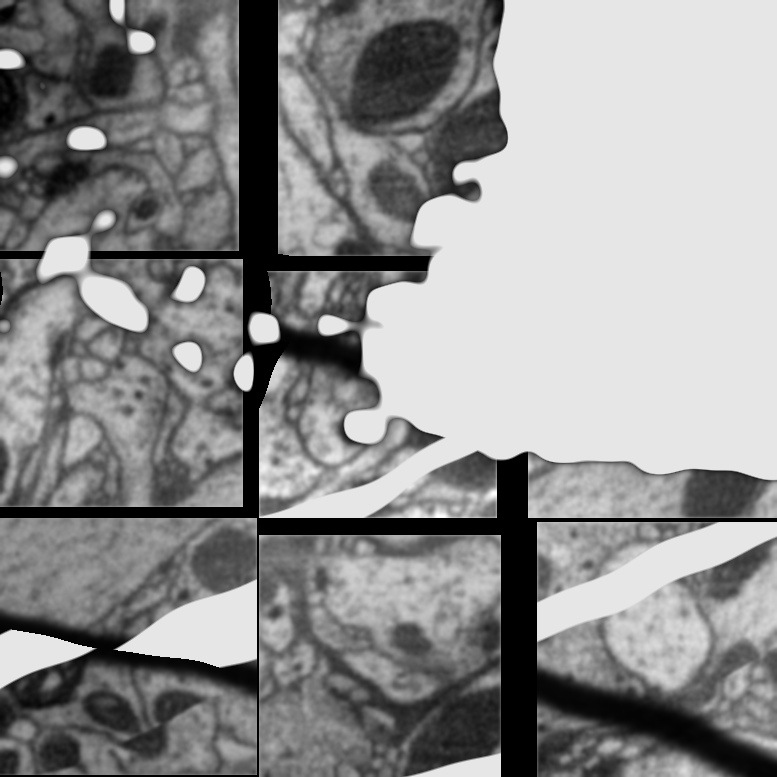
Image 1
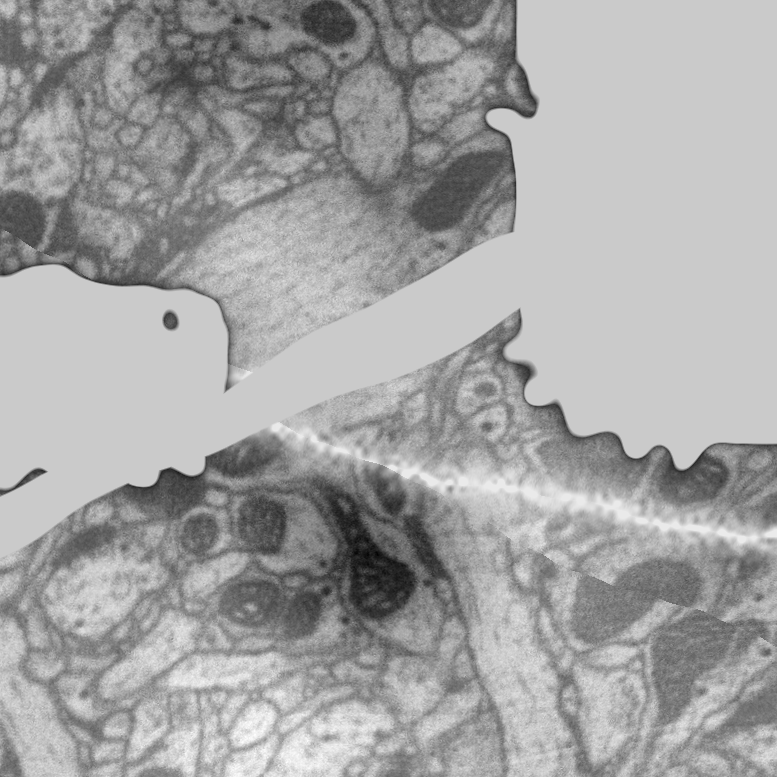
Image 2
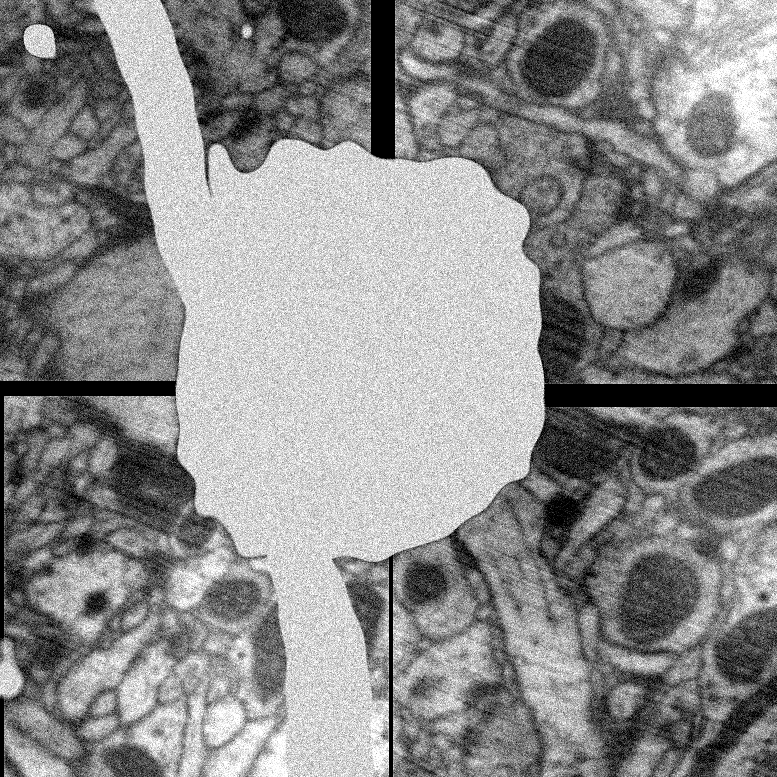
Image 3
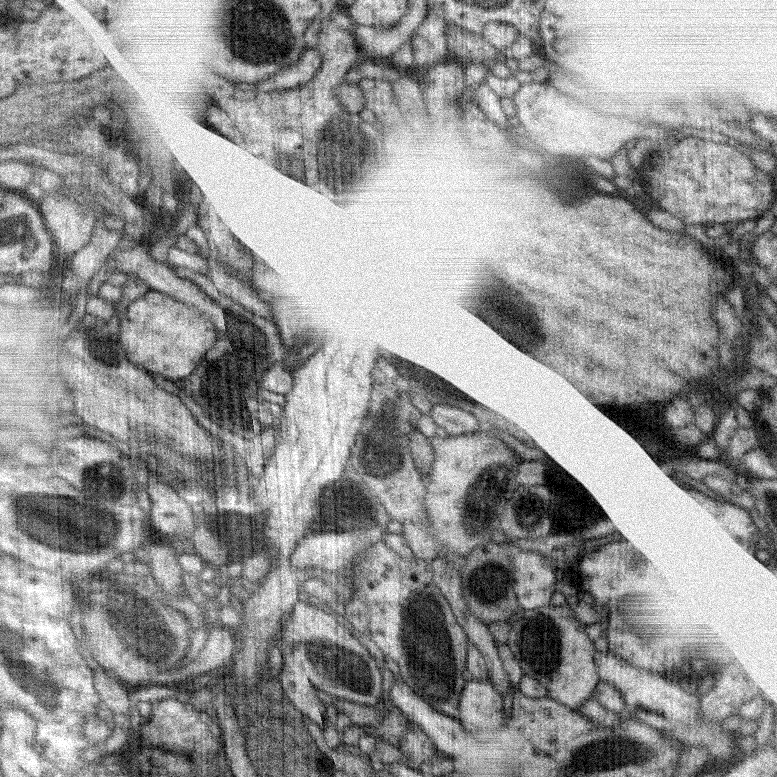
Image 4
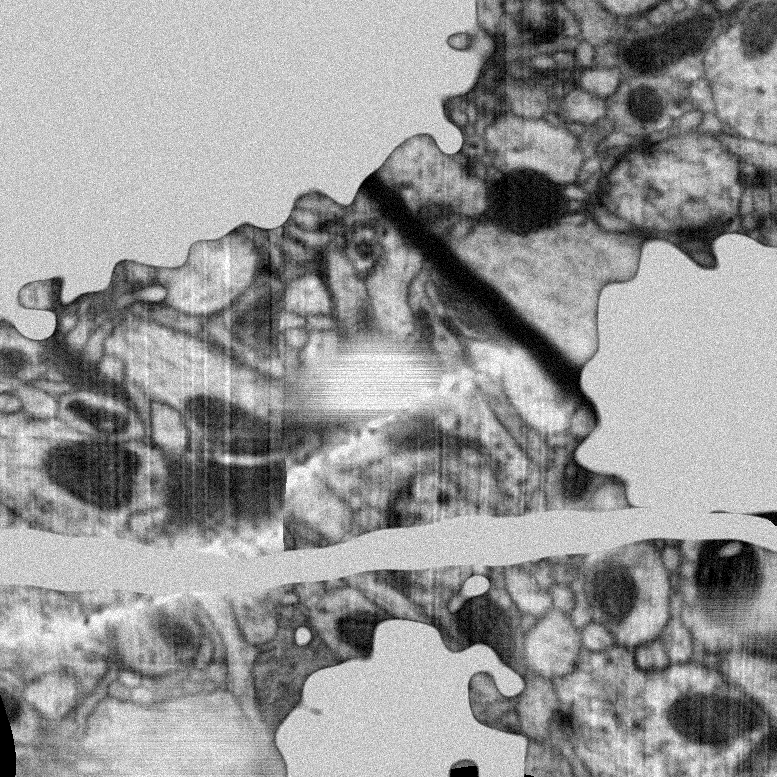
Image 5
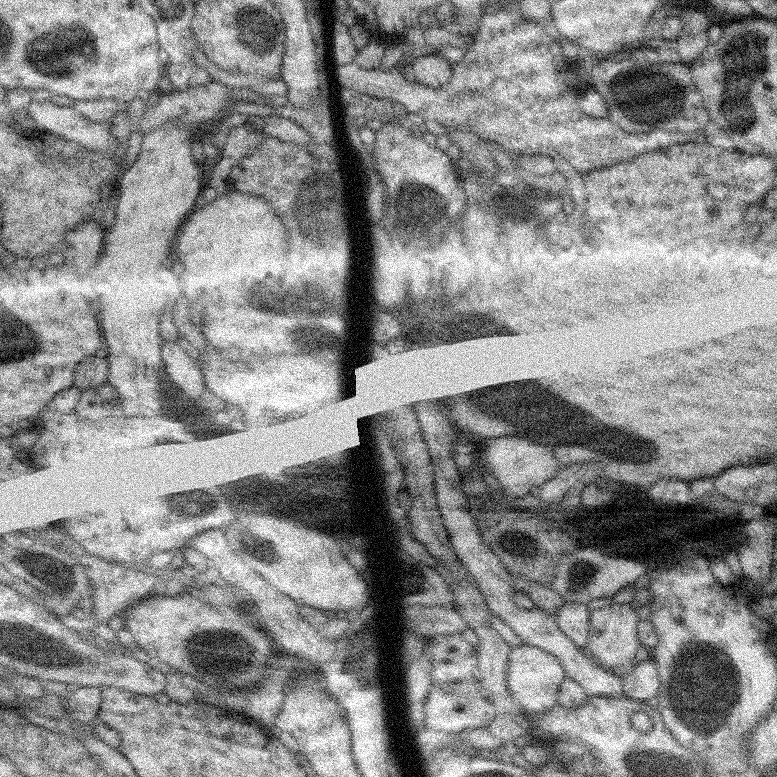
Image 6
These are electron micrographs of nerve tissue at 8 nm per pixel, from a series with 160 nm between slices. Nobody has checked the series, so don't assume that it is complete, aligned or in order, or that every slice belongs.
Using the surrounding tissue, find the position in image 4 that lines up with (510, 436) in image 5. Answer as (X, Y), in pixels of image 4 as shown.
(446, 522)

